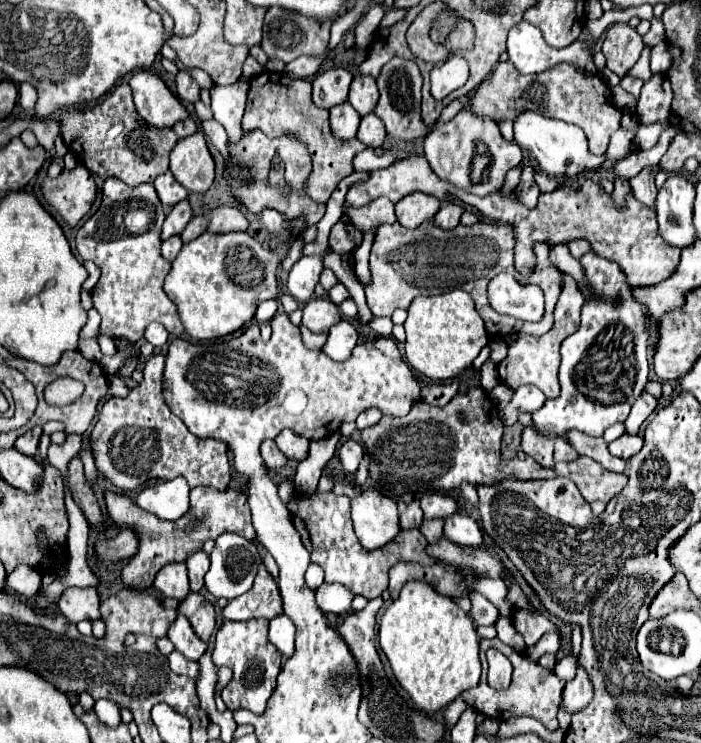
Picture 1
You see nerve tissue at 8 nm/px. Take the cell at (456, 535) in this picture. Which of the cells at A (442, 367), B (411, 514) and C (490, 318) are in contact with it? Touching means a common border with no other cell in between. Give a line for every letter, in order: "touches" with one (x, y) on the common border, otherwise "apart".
A: apart
B: apart
C: apart

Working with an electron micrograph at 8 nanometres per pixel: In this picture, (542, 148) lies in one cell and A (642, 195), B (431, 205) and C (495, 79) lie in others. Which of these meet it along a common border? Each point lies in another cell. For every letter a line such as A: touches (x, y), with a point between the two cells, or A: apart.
A: apart
B: apart
C: touches (563, 121)

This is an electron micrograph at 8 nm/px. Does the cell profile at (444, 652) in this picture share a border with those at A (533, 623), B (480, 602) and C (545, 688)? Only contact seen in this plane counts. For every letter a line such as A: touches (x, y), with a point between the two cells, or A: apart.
A: apart
B: touches (472, 619)
C: touches (481, 669)

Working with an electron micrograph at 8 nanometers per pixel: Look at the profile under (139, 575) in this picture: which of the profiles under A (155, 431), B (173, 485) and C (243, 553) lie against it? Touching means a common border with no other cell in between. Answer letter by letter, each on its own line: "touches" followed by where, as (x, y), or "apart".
A: touches (209, 486)
B: touches (159, 517)
C: touches (238, 535)

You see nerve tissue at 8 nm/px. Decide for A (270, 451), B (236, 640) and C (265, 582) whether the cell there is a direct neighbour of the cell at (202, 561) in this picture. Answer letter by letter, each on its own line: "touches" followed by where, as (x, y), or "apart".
A: apart
B: apart
C: apart

